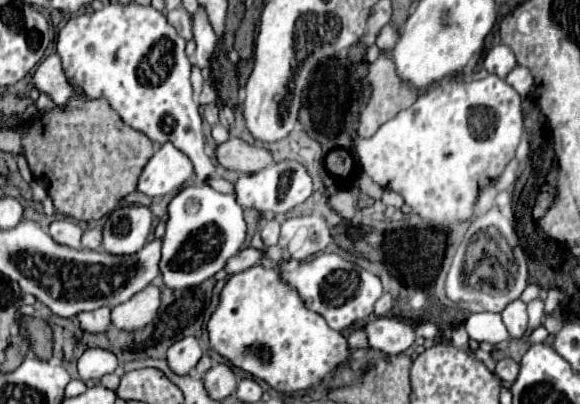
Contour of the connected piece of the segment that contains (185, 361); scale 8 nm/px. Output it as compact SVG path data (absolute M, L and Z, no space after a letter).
M184 337L182 341L176 341L168 349L166 361L176 375L188 375L200 361L200 357L202 357L202 349L198 345L198 339Z

